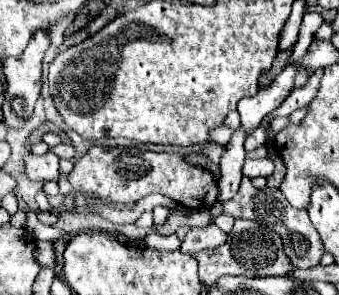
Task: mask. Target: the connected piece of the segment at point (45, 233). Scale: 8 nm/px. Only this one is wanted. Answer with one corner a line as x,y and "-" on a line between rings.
27,210
27,230
37,238
37,240
59,240
65,236
65,232
57,226
45,226
37,220
37,214
33,210

